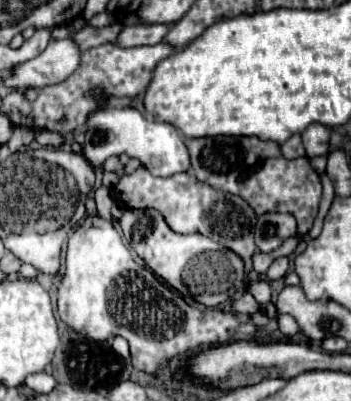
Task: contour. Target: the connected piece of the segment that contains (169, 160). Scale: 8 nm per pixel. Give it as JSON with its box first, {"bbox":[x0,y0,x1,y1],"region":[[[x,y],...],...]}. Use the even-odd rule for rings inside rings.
{"bbox":[83,107,189,177],"region":[[[107,107],[101,111],[95,111],[87,121],[87,133],[85,133],[85,145],[83,155],[93,167],[101,167],[105,159],[113,155],[127,153],[129,157],[135,157],[157,177],[169,177],[181,171],[189,171],[189,151],[185,145],[183,135],[171,125],[171,123],[157,123],[147,119],[141,111],[133,107]]]}

